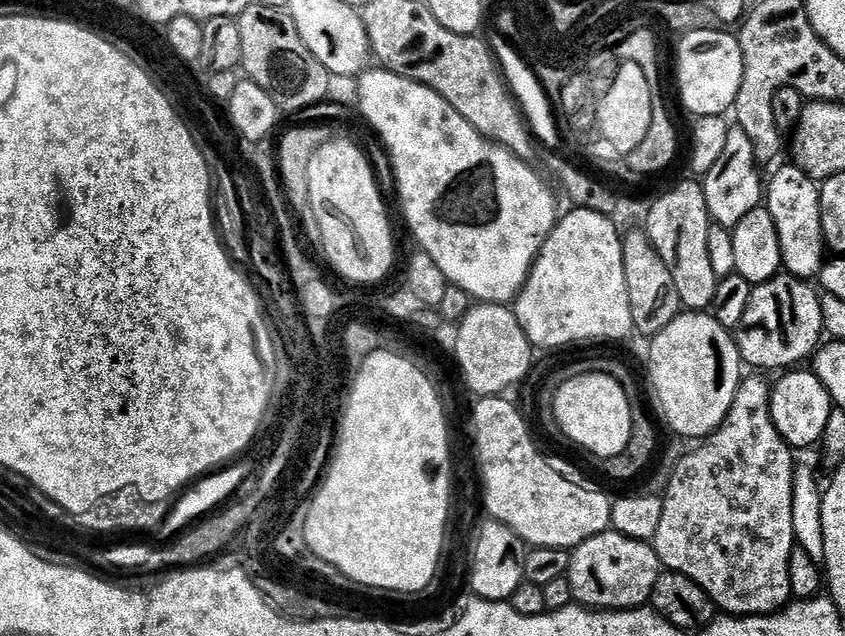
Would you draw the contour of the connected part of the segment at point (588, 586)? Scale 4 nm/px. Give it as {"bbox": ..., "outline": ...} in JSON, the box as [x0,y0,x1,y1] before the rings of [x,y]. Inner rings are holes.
{"bbox":[566,528,662,611],"outline":[[[612,528],[573,549],[566,573],[573,599],[579,605],[611,611],[647,605],[660,575],[662,565],[651,543],[626,537]]]}

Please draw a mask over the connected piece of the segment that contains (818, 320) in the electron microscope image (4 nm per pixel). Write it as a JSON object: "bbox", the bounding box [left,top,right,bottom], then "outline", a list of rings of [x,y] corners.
{"bbox":[738,274,825,370],"outline":[[[780,274],[777,275],[775,280],[769,280],[766,284],[757,284],[751,289],[752,291],[752,301],[748,304],[748,313],[745,311],[742,316],[742,324],[748,327],[741,336],[738,336],[738,343],[740,346],[740,351],[742,353],[743,359],[747,361],[749,365],[752,364],[756,368],[780,368],[779,370],[792,370],[797,366],[803,365],[800,364],[803,360],[811,361],[815,357],[818,349],[821,347],[822,339],[825,335],[824,326],[823,326],[823,314],[821,312],[822,300],[819,300],[816,297],[816,292],[812,288],[807,288],[805,281],[803,279],[797,278],[791,274]]]}

